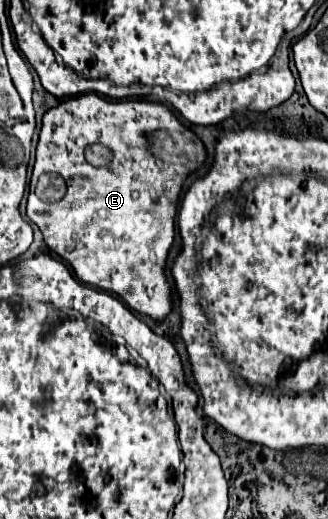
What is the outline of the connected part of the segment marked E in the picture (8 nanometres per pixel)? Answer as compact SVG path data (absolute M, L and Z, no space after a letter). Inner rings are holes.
M85 93L63 101L61 105L49 109L43 115L30 179L31 187L28 186L26 215L41 229L49 249L53 249L61 259L65 259L73 267L79 281L115 293L128 307L143 315L163 319L171 311L171 293L169 283L165 279L165 259L175 239L173 223L179 203L179 191L191 169L179 165L177 173L177 165L155 159L147 149L145 133L137 129L137 117L133 121L133 117L127 117L127 113L141 113L139 101L109 101L93 93ZM89 143L103 143L111 147L113 161L105 173L101 169L91 167L85 161L83 151ZM49 171L55 171L63 175L63 179L67 179L67 195L51 205L41 203L33 195L33 185L37 177Z

